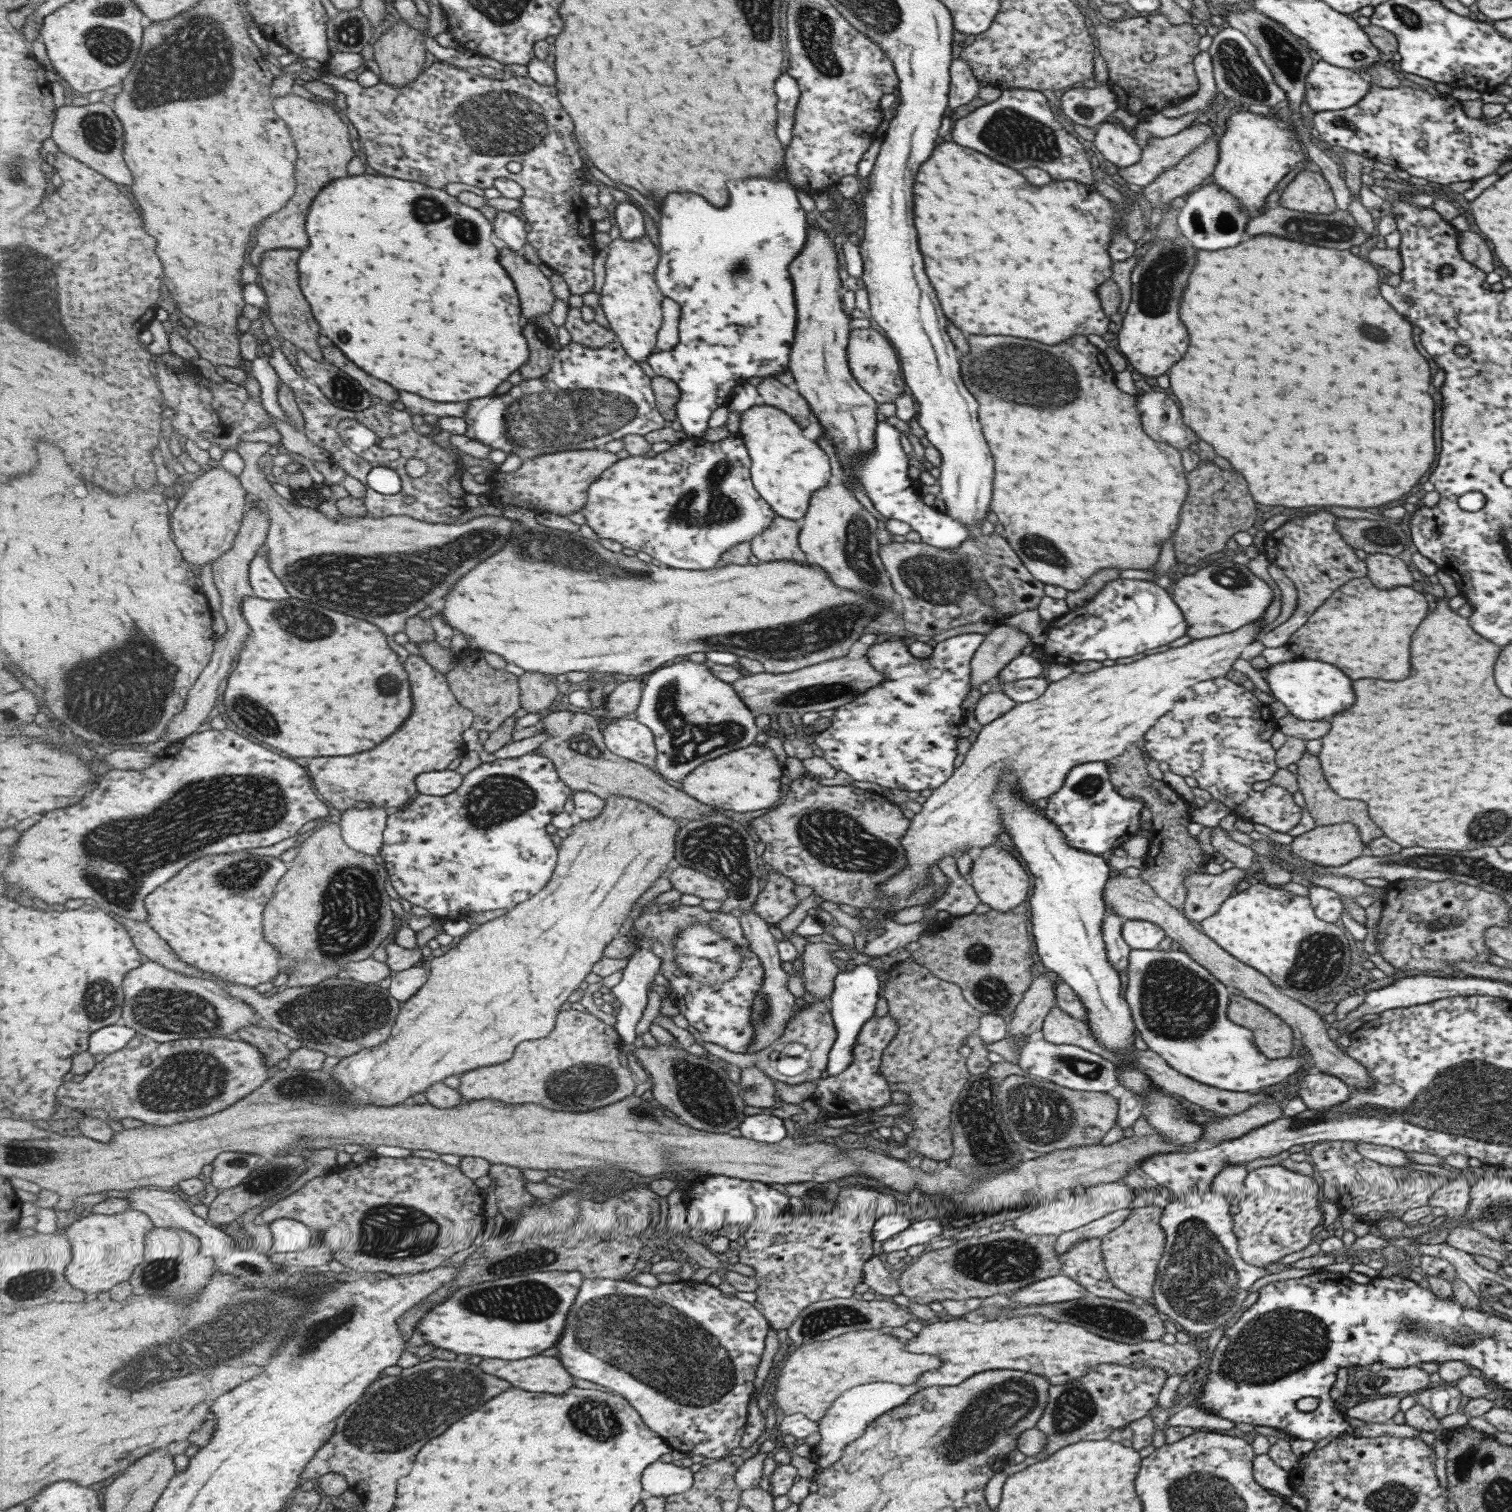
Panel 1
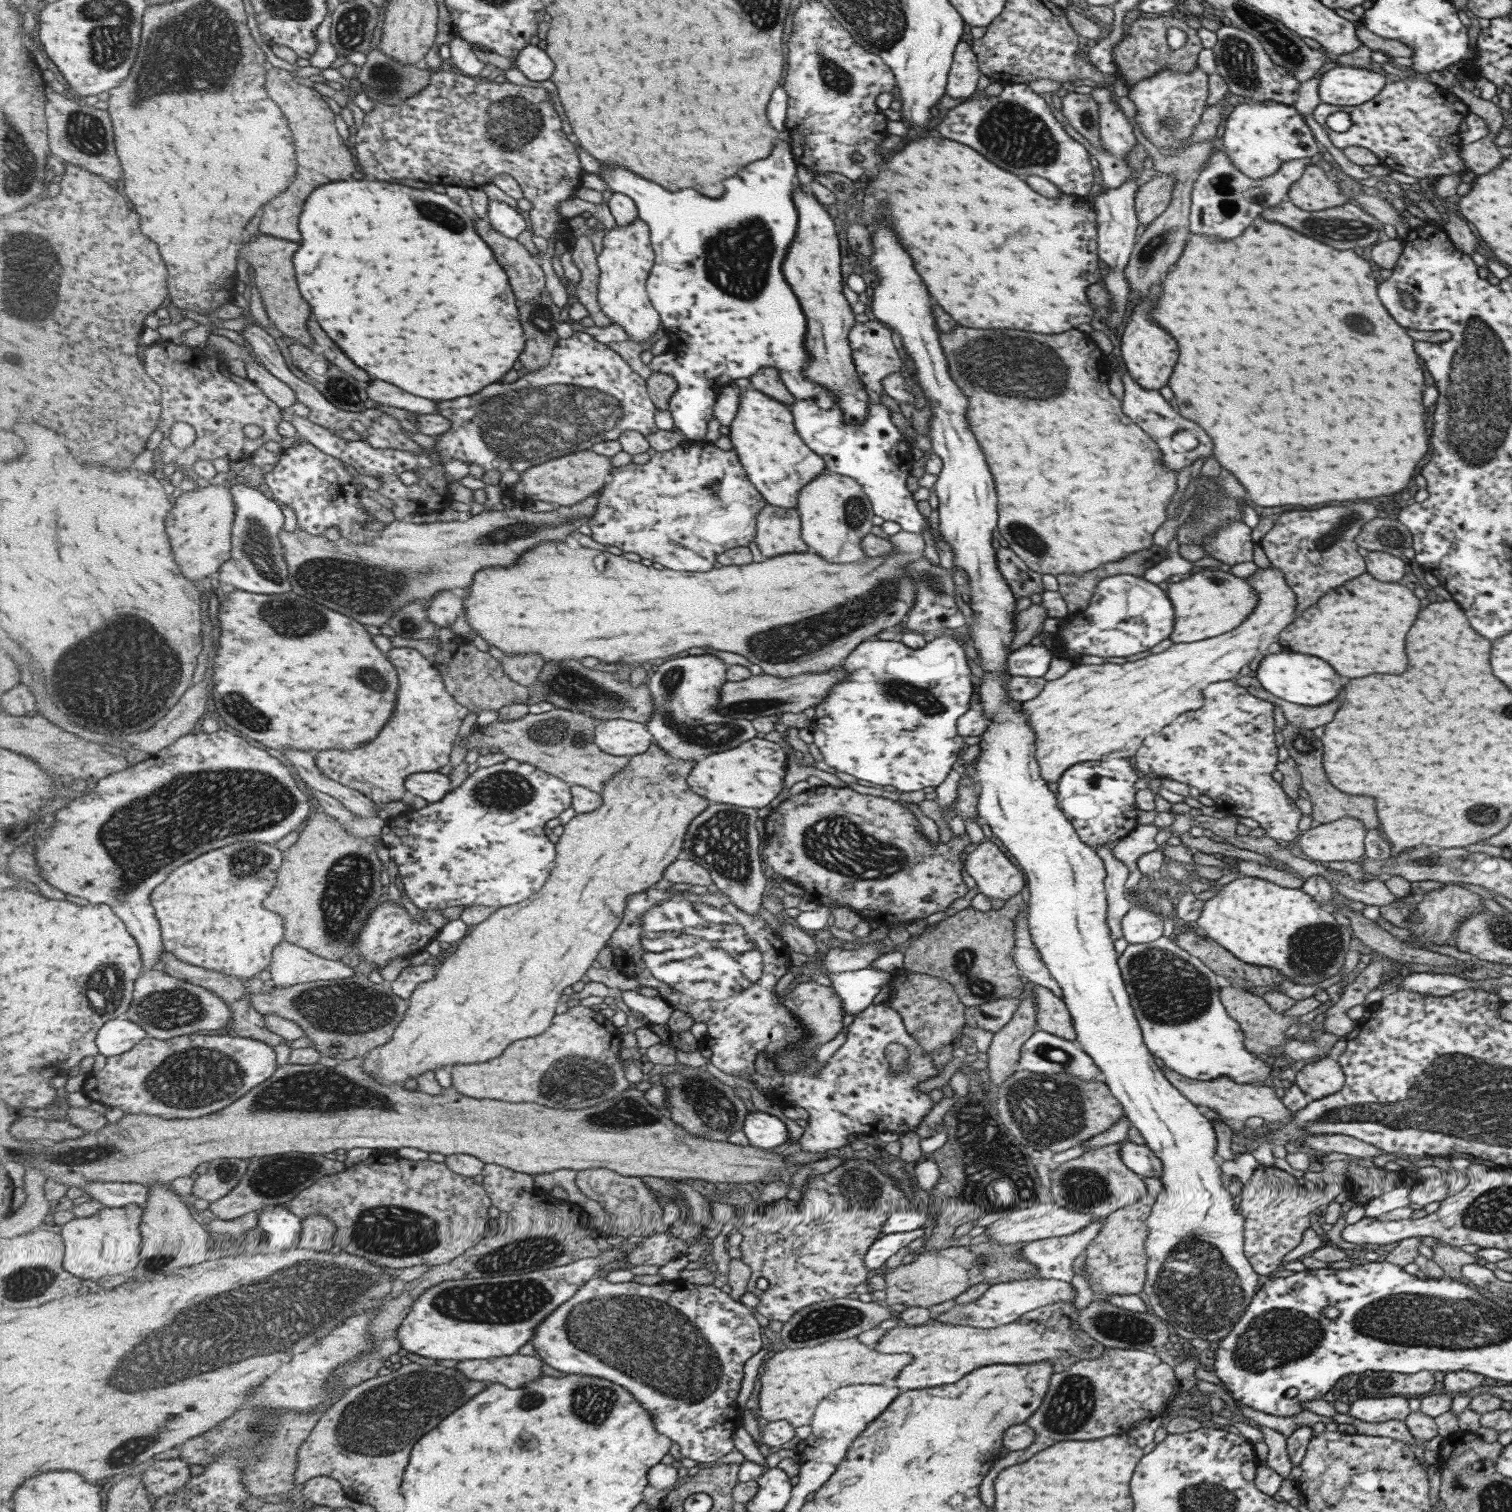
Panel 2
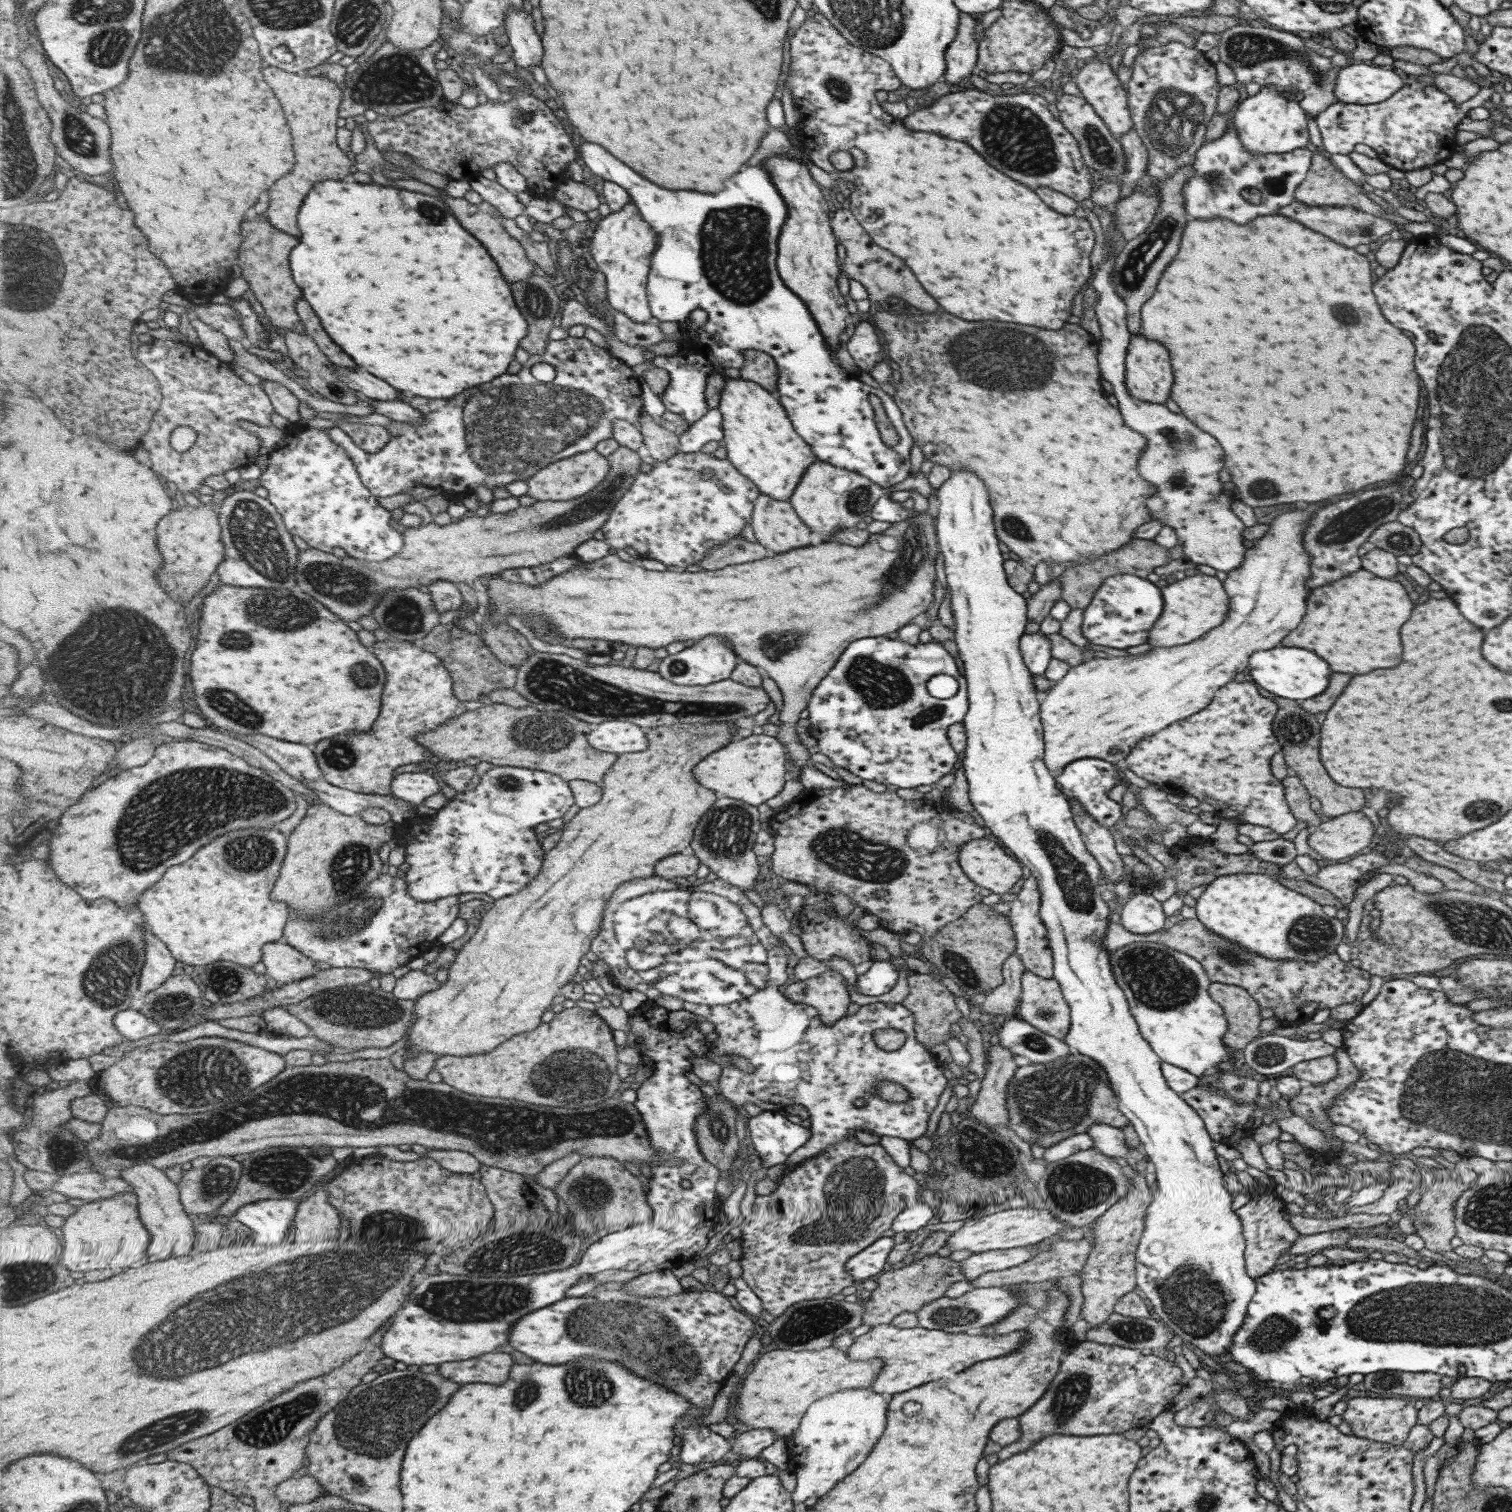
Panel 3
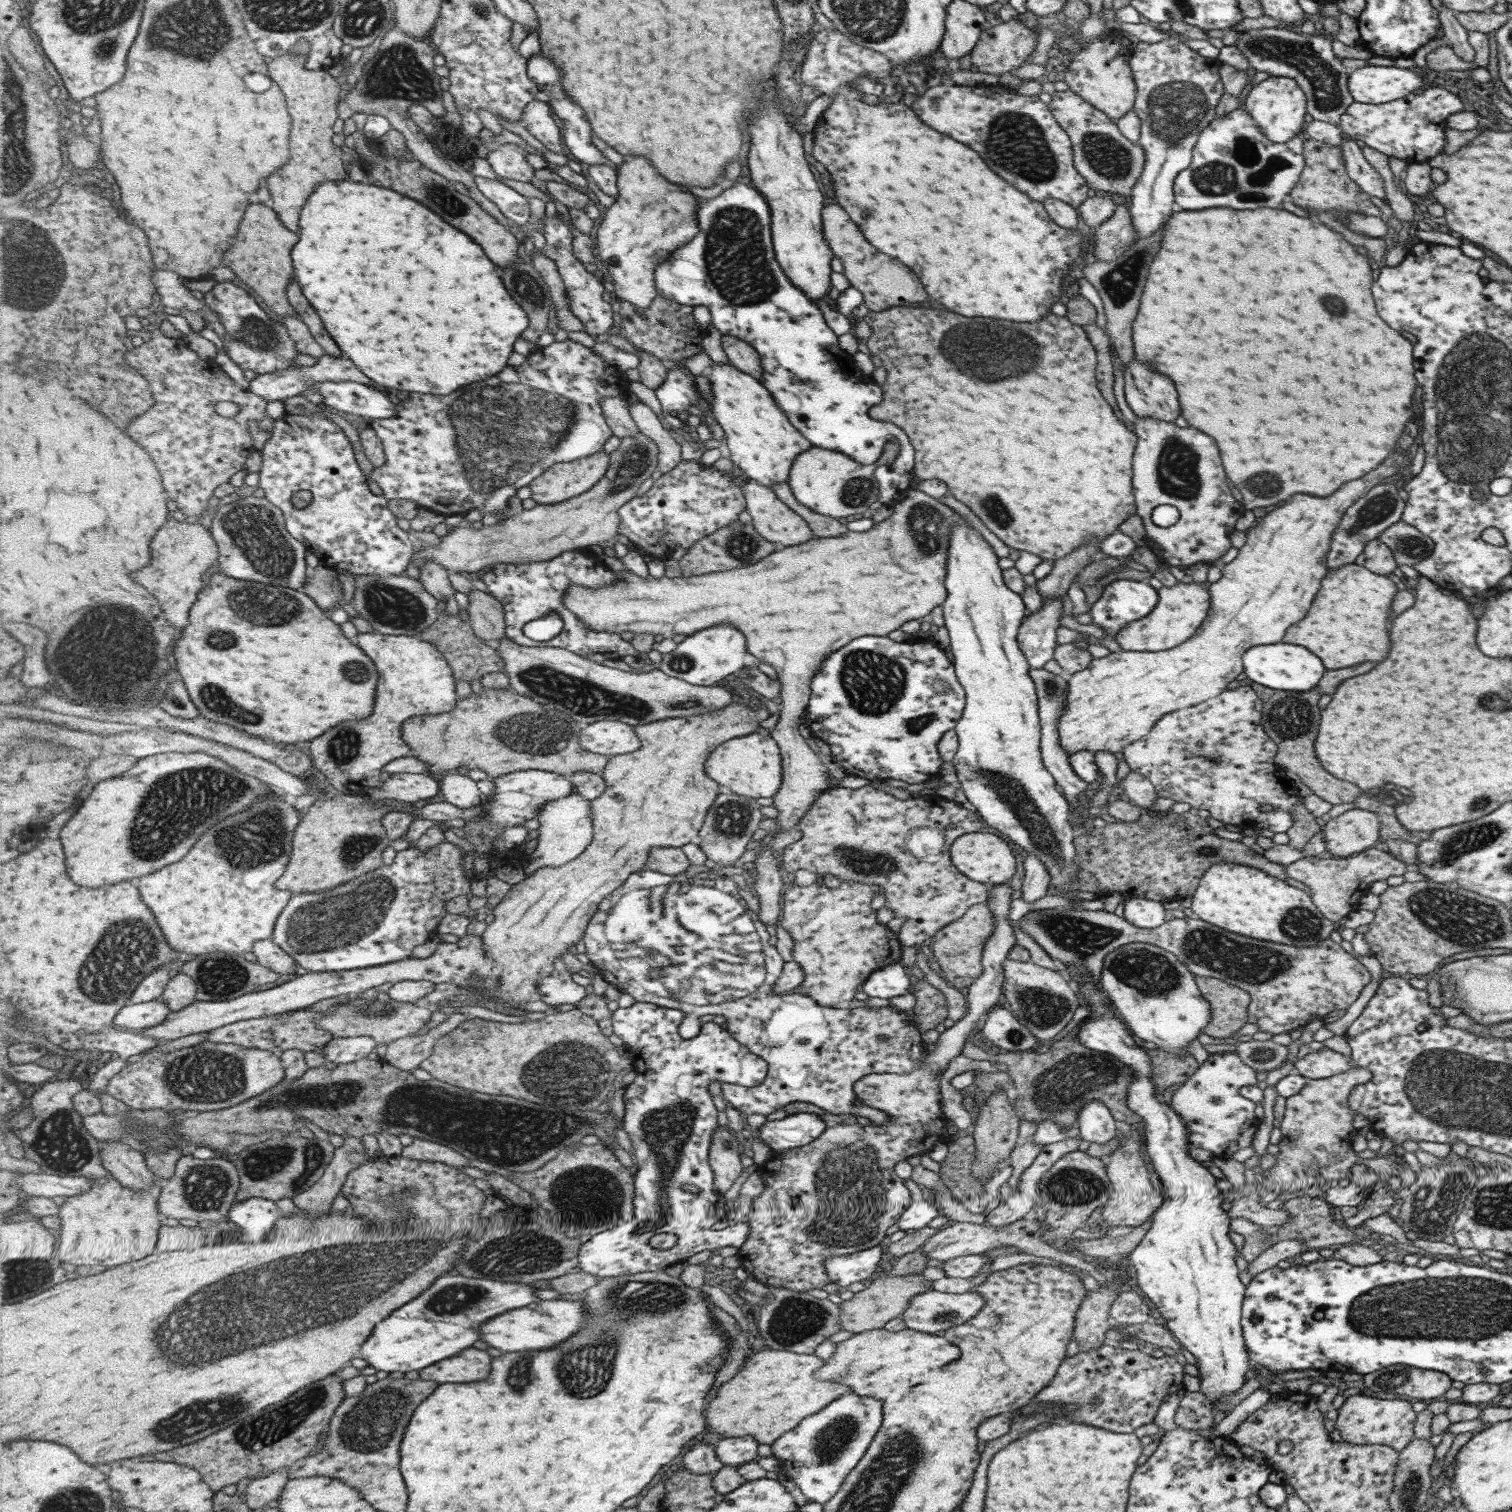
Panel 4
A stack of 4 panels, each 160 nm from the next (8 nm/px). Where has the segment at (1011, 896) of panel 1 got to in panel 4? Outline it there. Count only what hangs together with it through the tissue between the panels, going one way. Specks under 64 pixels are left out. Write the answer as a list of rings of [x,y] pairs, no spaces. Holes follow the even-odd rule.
[[[979,831],[962,834],[950,844],[948,855],[952,865],[961,872],[961,875],[979,884],[1005,884],[1014,874],[1015,860],[1011,847],[995,833]]]

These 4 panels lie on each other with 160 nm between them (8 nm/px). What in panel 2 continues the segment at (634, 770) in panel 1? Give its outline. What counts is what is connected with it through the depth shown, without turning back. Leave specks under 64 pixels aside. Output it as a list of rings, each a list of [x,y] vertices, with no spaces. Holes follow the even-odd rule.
[[[554,708],[545,713],[527,713],[515,720],[497,719],[484,726],[475,723],[466,741],[457,739],[455,745],[463,745],[467,750],[498,749],[509,759],[534,764],[571,786],[590,788],[602,794],[611,778],[621,771],[625,772],[630,764],[630,756],[615,756],[599,749],[593,738],[597,723],[593,716],[583,712]]]

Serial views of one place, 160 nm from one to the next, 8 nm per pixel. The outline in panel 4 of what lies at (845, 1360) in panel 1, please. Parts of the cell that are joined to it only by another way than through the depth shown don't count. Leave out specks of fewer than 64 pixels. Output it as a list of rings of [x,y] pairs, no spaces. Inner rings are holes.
[[[764,1349],[745,1364],[745,1368],[725,1382],[716,1397],[705,1409],[706,1426],[710,1431],[721,1434],[722,1438],[735,1438],[736,1436],[754,1436],[758,1444],[771,1444],[778,1436],[793,1430],[806,1416],[814,1415],[818,1410],[827,1406],[836,1397],[851,1392],[846,1384],[839,1384],[834,1380],[819,1380],[815,1377],[818,1368],[825,1364],[814,1354],[795,1354],[786,1350]]]

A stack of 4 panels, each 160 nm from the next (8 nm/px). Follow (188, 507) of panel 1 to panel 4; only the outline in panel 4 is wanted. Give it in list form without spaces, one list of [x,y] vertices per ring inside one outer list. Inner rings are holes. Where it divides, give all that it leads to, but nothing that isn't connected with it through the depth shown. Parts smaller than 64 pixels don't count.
[[[169,518],[155,536],[155,544],[151,544],[153,562],[143,568],[143,572],[135,572],[135,580],[143,584],[157,600],[163,604],[163,612],[167,612],[167,620],[175,624],[175,628],[183,630],[190,624],[189,616],[194,605],[198,602],[199,593],[205,588],[203,574],[209,568],[218,564],[220,548],[209,529],[207,519],[194,522],[175,521]]]

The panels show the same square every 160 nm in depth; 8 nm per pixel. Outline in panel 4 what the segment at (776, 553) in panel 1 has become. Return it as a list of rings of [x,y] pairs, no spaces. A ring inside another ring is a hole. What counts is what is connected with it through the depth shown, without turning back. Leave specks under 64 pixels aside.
[[[749,480],[744,484],[746,510],[752,516],[755,532],[781,546],[801,544],[812,537],[812,530],[798,513],[781,502],[769,487]]]

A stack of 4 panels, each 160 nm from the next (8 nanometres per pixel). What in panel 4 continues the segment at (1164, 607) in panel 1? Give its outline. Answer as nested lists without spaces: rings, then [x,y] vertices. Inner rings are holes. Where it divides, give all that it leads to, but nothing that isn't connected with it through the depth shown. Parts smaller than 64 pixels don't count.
[[[1115,579],[1104,586],[1101,596],[1090,607],[1088,613],[1091,616],[1091,624],[1099,626],[1105,632],[1106,638],[1114,639],[1119,630],[1123,630],[1127,624],[1147,617],[1157,604],[1157,600],[1157,591],[1146,581]]]

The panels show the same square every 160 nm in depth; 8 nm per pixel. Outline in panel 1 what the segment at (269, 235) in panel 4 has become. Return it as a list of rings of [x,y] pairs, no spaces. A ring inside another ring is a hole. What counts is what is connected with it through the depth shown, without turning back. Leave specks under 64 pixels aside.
[[[271,250],[263,254],[261,260],[261,286],[267,290],[269,316],[281,336],[297,349],[303,349],[315,360],[325,361],[323,351],[317,338],[319,338],[319,324],[313,318],[311,304],[305,300],[301,288],[299,288],[299,258],[301,250]]]

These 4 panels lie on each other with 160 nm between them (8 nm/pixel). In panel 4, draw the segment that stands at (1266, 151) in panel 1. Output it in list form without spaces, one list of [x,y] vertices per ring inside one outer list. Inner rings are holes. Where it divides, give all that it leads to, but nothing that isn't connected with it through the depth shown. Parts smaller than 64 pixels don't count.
[[[1269,75],[1250,88],[1243,108],[1248,112],[1247,116],[1251,116],[1253,124],[1261,130],[1261,134],[1273,144],[1286,144],[1289,139],[1301,135],[1303,116],[1306,113],[1306,98],[1292,78]]]

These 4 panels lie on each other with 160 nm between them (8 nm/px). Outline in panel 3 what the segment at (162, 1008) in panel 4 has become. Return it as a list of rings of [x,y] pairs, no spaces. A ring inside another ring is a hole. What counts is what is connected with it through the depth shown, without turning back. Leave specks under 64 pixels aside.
[[[133,1008],[122,1010],[116,1014],[115,1026],[126,1040],[141,1040],[153,1034],[159,1034],[164,1028],[153,1018],[143,1014],[139,1009]]]

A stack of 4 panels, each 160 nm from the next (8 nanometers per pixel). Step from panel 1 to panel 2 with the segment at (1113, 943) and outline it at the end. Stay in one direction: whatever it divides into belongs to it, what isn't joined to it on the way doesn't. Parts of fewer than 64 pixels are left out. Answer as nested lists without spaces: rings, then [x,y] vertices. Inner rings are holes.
[[[1095,845],[1094,851],[1102,860],[1104,871],[1104,891],[1106,894],[1106,923],[1110,930],[1112,940],[1121,937],[1120,920],[1129,910],[1131,899],[1129,891],[1124,886],[1129,878],[1128,868],[1117,860],[1109,845]]]

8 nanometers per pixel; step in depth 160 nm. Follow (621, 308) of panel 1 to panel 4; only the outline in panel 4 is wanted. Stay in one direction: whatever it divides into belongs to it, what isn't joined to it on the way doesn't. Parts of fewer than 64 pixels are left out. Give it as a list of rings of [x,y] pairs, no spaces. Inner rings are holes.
[[[631,156],[618,168],[619,196],[607,208],[597,230],[596,252],[612,276],[611,294],[616,302],[629,301],[649,308],[658,298],[656,270],[671,255],[701,232],[697,222],[699,198],[685,186],[663,178],[645,156]]]

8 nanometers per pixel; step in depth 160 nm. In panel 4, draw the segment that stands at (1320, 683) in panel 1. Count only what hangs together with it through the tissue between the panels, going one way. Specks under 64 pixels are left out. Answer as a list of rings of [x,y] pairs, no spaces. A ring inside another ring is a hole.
[[[1277,642],[1247,648],[1241,656],[1242,676],[1261,686],[1280,691],[1307,692],[1323,676],[1323,666],[1317,656],[1295,644]]]

